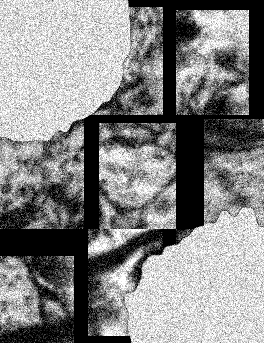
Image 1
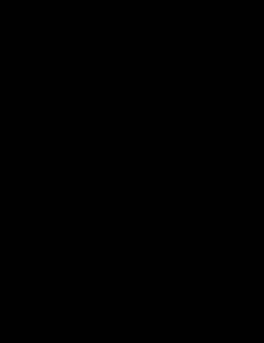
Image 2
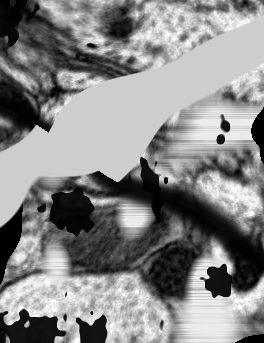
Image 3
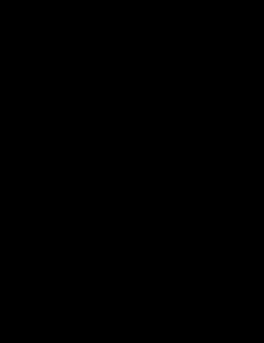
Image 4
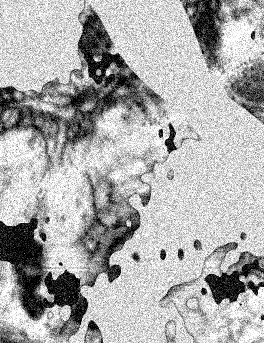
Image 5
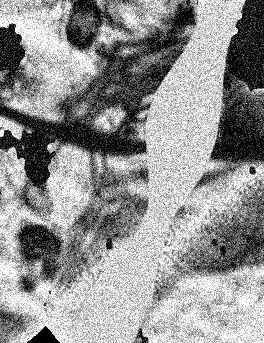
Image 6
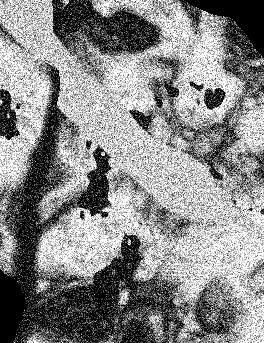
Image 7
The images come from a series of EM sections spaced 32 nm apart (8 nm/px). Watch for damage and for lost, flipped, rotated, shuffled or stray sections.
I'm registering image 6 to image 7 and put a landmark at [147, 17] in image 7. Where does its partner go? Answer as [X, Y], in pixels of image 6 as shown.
[18, 244]

